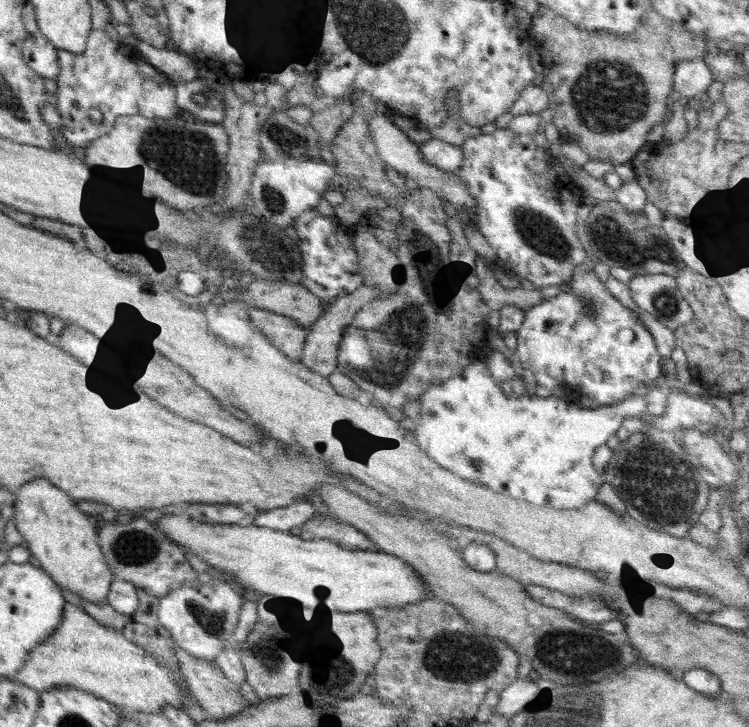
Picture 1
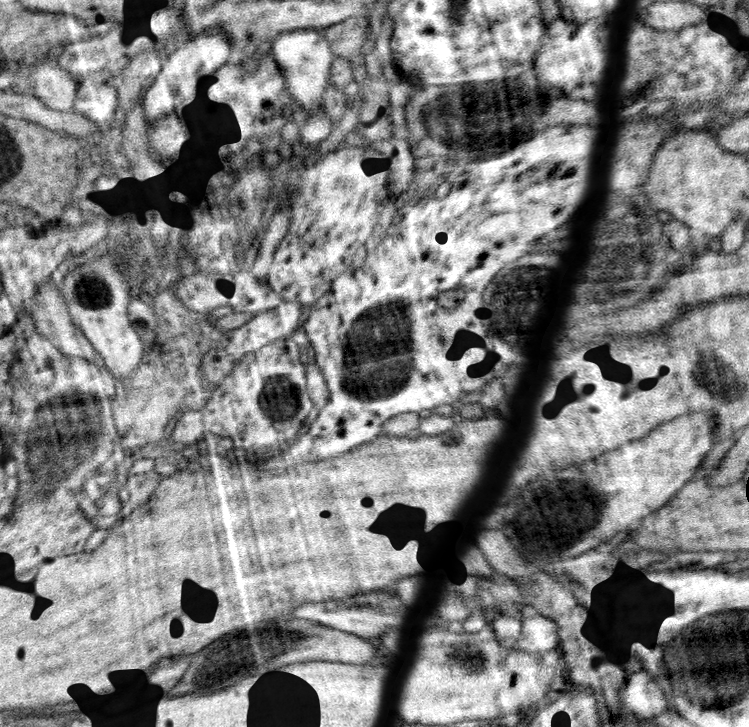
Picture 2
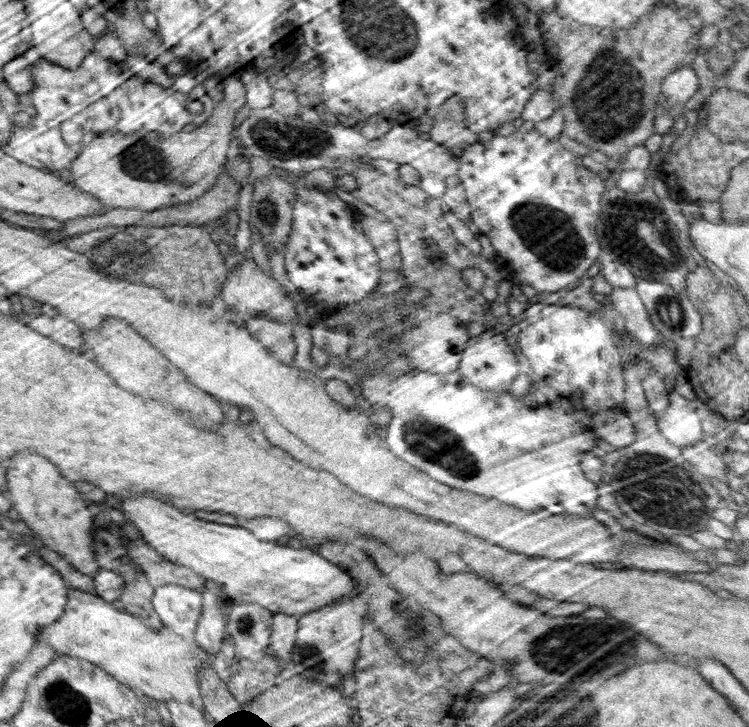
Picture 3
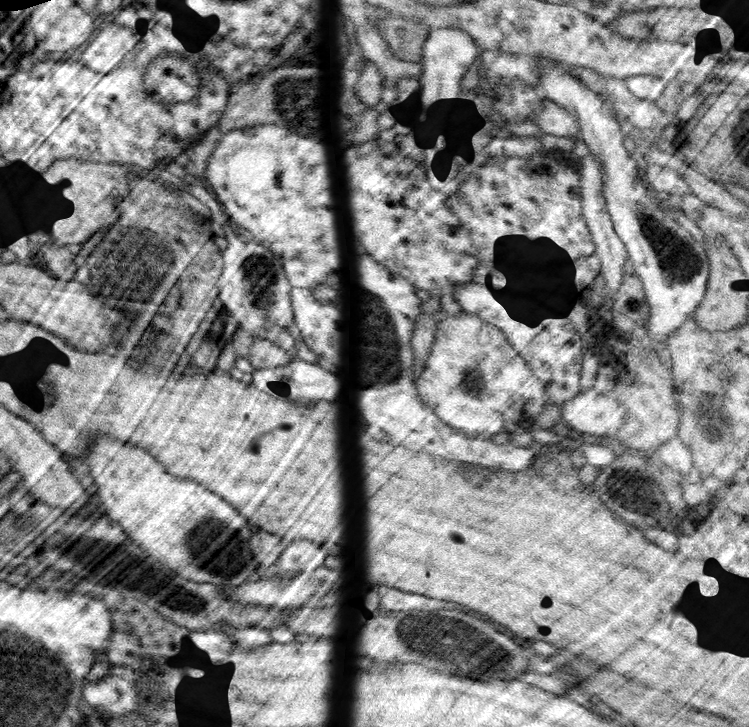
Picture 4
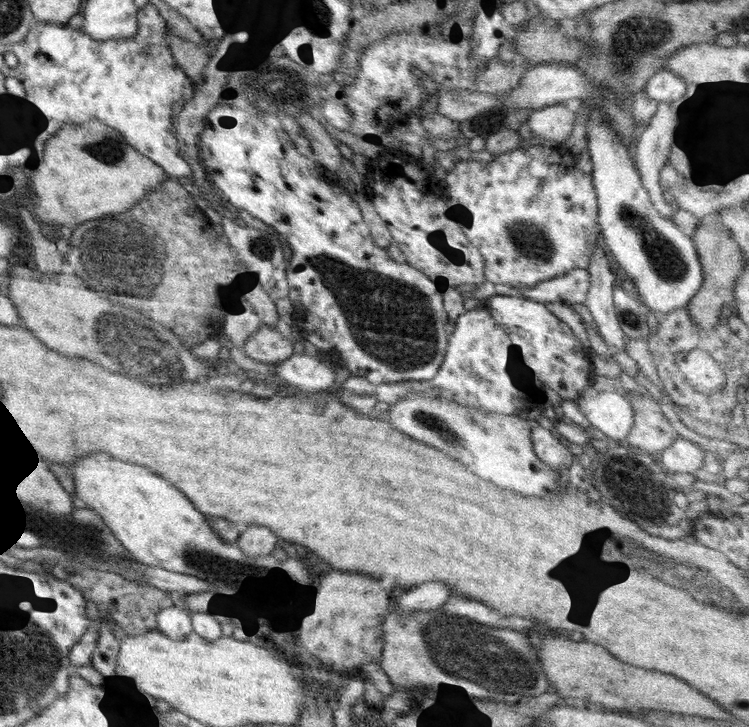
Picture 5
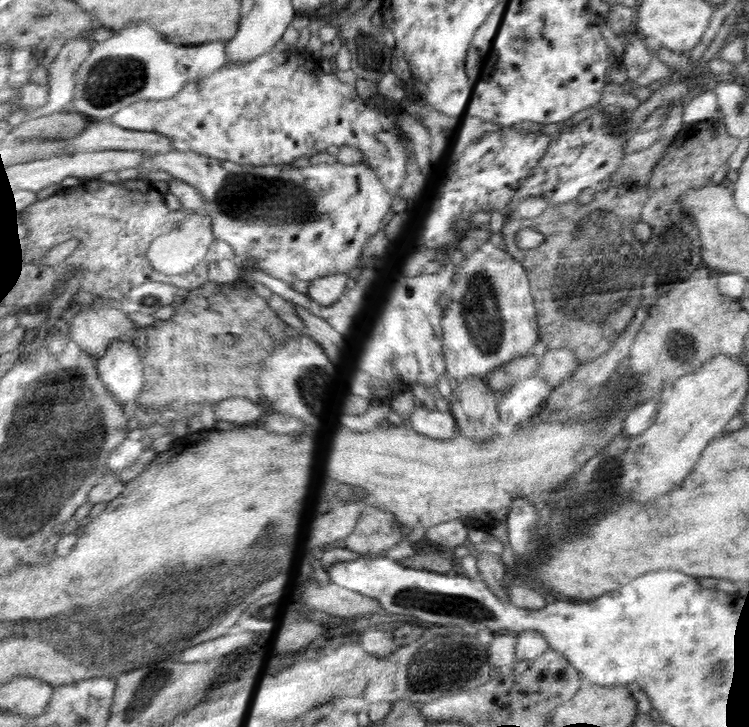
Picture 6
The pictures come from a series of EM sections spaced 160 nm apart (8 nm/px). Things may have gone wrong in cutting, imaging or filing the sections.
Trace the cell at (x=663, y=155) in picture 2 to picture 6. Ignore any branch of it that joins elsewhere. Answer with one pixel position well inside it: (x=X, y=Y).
(x=729, y=242)

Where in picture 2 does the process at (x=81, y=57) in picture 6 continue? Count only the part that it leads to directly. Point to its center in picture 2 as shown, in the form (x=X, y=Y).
(x=54, y=87)

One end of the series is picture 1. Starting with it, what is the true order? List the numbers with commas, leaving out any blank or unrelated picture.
1, 3, 5, 4, 2, 6

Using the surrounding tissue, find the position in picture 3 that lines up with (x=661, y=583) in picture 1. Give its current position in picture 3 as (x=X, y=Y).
(x=669, y=574)

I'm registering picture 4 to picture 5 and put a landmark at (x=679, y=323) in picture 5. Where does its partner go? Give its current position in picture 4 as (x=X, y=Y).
(x=697, y=307)

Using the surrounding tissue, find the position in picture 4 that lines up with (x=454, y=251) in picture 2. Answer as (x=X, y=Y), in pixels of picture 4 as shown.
(x=315, y=241)

